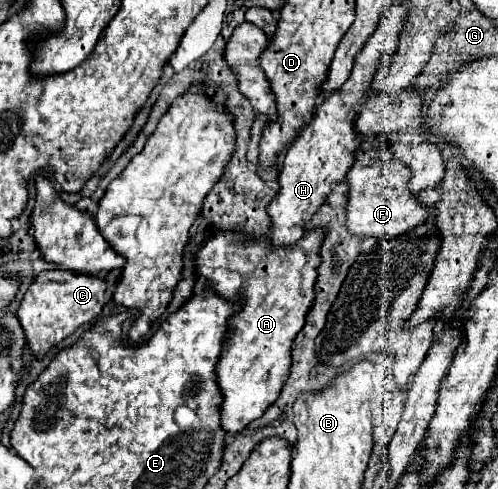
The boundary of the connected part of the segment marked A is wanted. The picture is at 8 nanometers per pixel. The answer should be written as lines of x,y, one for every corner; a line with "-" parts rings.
224,231
210,237
196,253
196,275
204,277
220,297
242,303
242,309
228,321
228,339
216,365
222,393
220,425
228,435
238,435
250,421
262,417
288,379
290,347
314,301
322,237
320,231
310,231
292,247
272,249
270,243

